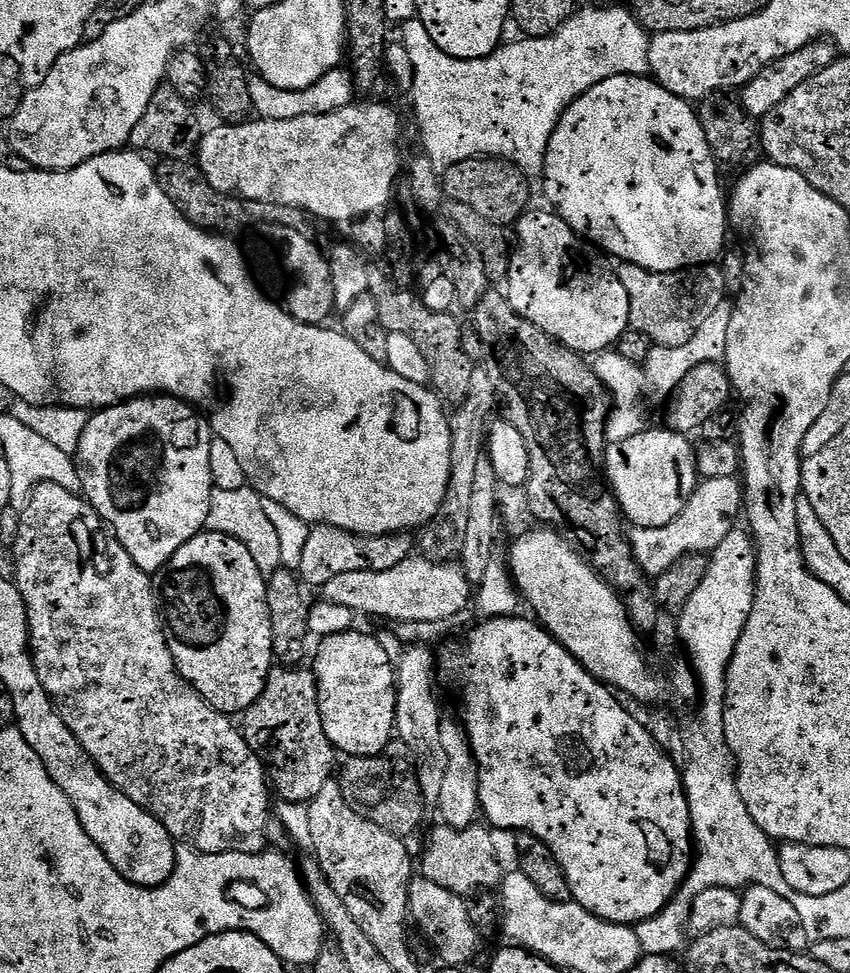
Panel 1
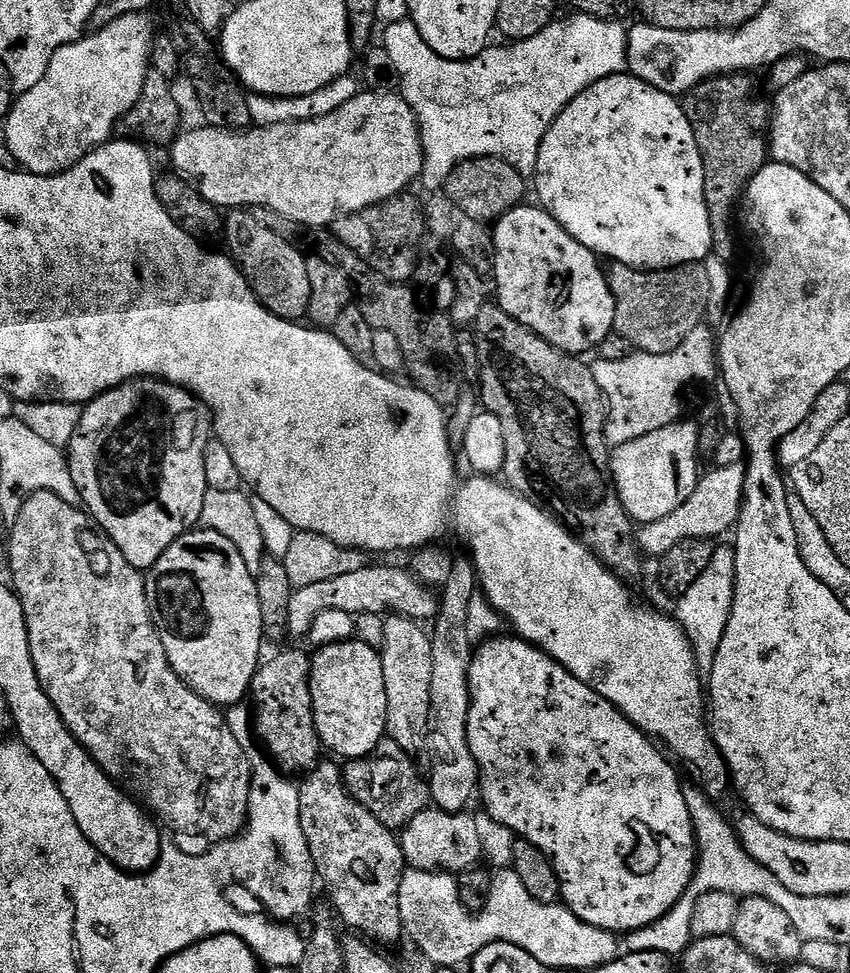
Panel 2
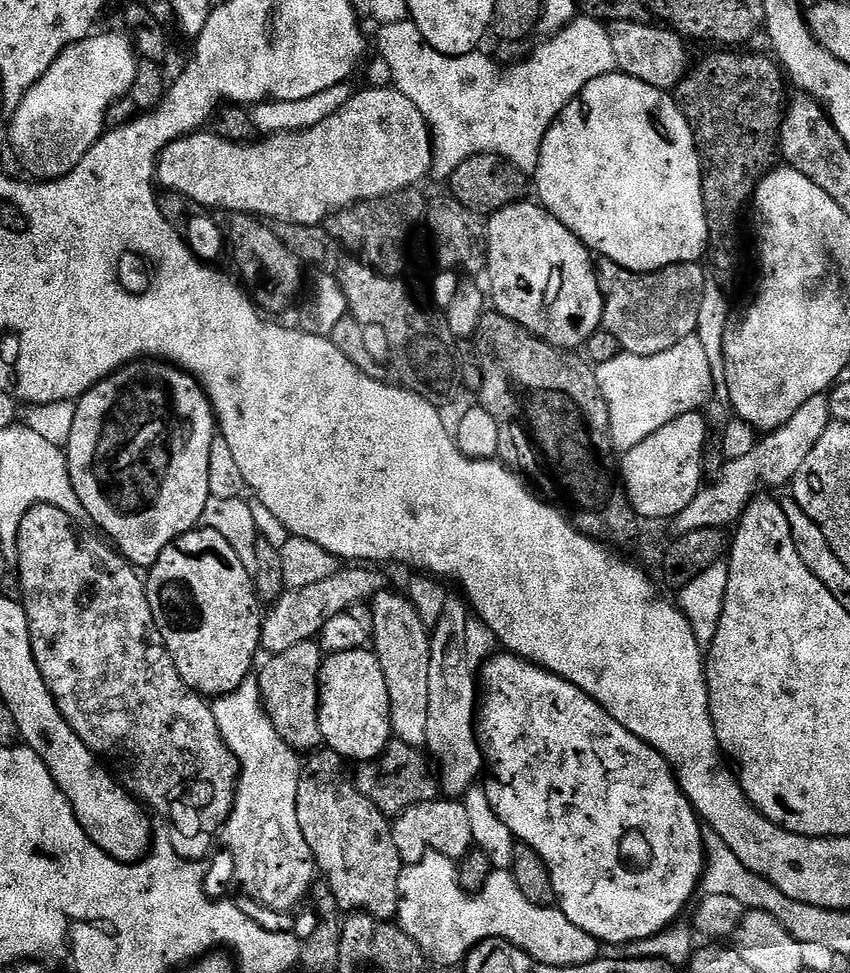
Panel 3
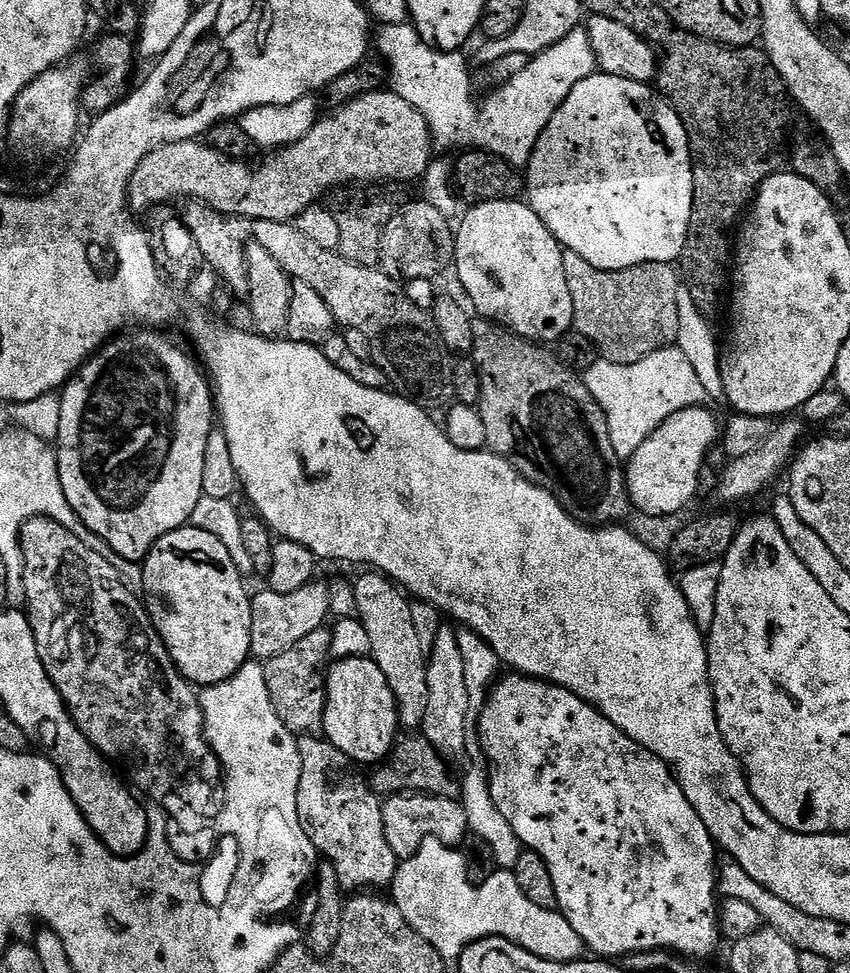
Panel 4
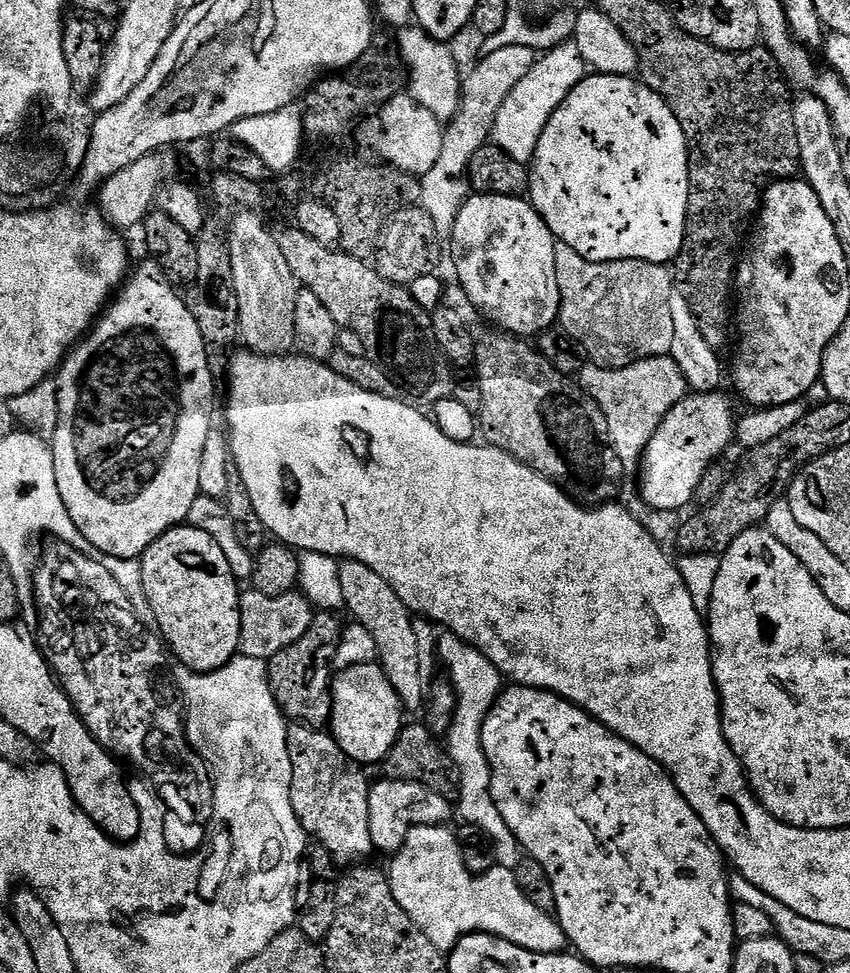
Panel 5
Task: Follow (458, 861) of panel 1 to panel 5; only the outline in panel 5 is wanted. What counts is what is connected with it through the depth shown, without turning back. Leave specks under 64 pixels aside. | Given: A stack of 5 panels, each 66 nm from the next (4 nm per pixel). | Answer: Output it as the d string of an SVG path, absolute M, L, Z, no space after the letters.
M391 778L383 779L377 784L375 781L368 790L370 838L372 847L377 853L395 854L406 842L406 834L410 829L418 826L434 826L435 824L444 826L449 823L448 819L454 816L453 805L446 798L442 798L442 794L434 794L434 790L414 782Z

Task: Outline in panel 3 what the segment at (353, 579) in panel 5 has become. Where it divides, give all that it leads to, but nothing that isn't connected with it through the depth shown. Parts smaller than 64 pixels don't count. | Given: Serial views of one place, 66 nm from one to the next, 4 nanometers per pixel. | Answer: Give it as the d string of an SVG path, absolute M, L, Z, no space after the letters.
M381 589L369 601L372 650L386 679L390 695L390 718L393 737L404 745L425 747L428 717L428 673L430 635L423 626L415 606L401 593Z

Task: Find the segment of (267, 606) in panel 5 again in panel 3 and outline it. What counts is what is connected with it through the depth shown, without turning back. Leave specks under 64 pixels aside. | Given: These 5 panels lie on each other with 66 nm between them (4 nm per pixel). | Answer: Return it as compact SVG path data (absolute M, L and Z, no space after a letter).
M344 566L339 572L330 574L330 578L322 578L322 582L314 582L314 586L302 586L302 590L288 590L280 599L271 605L269 612L265 611L260 625L260 647L265 653L275 654L282 650L290 650L298 646L298 642L316 640L319 637L322 626L330 622L338 614L349 611L348 604L360 604L372 599L376 592L385 587L386 582L376 572L371 572L368 566Z

